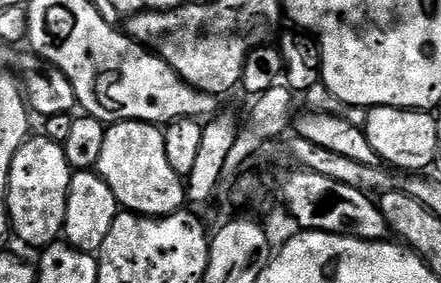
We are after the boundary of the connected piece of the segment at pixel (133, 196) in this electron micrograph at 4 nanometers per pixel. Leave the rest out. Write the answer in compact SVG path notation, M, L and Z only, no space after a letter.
M127 120L117 124L109 124L105 127L106 142L102 142L102 154L98 157L95 171L114 190L114 198L117 205L123 211L134 212L138 216L169 216L181 211L186 204L186 184L166 159L166 142L164 141L164 128L155 124Z

